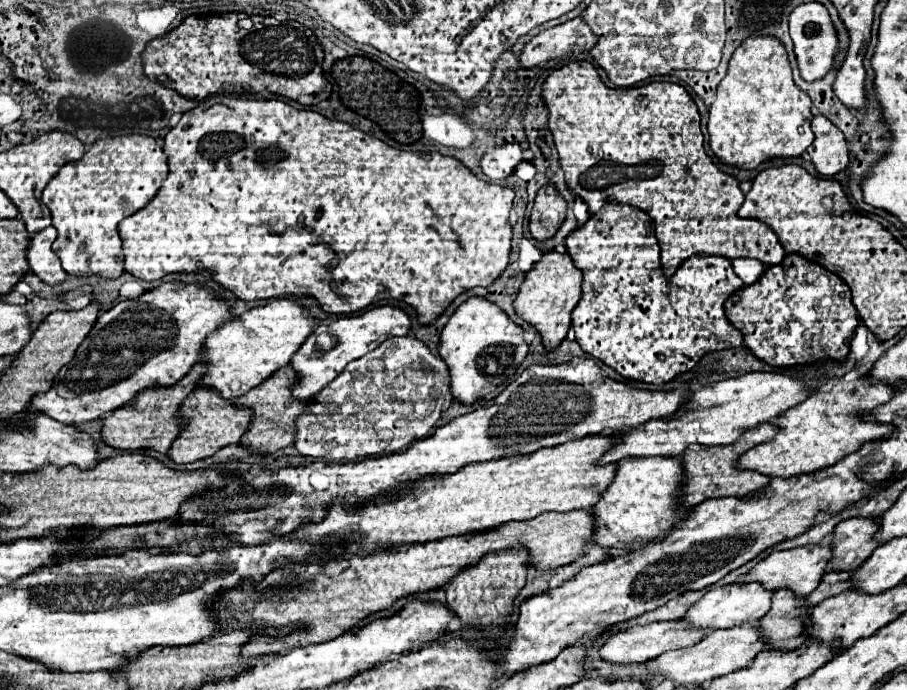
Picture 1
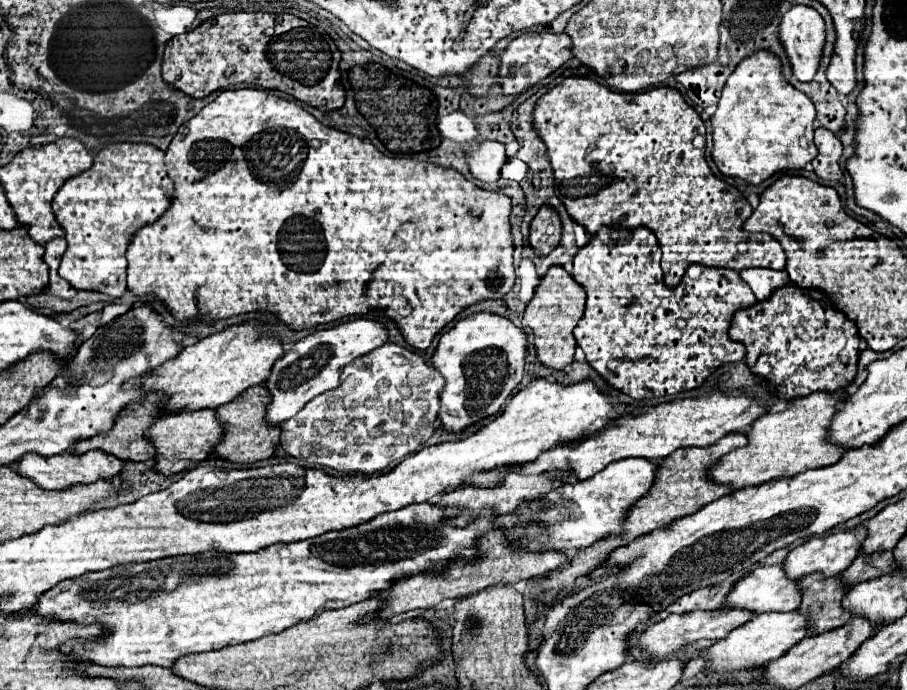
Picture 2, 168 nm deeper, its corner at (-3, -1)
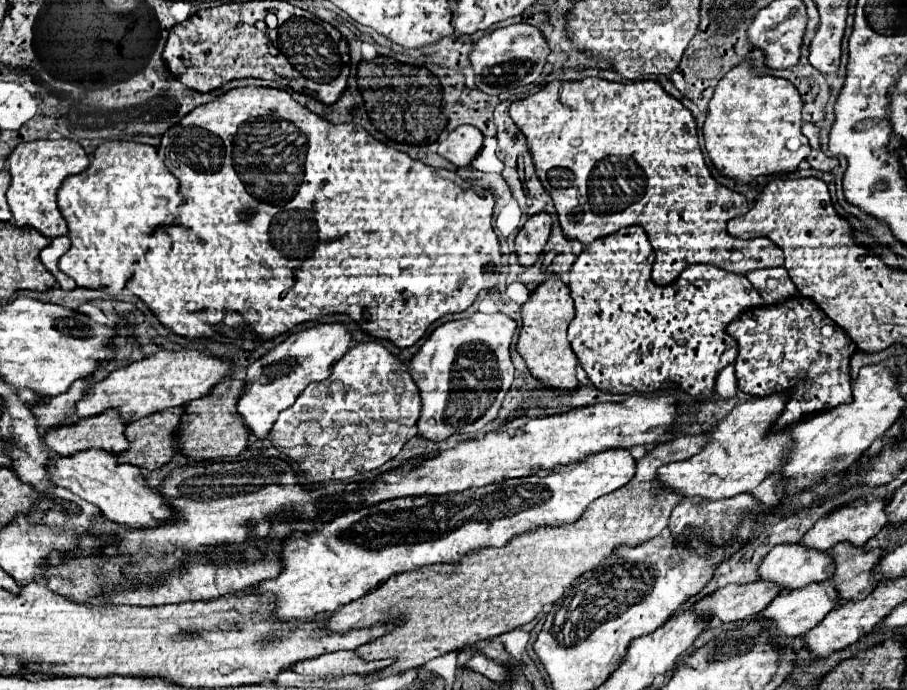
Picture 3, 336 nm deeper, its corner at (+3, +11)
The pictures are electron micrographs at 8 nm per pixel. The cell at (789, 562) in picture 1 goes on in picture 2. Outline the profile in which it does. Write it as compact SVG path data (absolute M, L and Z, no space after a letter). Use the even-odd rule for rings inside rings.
M858 527L856 531L846 531L846 533L832 533L828 537L820 537L820 539L810 539L806 541L804 545L800 547L794 547L788 557L784 559L784 571L788 575L788 579L796 581L804 575L810 575L810 573L822 573L824 577L834 577L834 575L840 575L850 563L852 559L856 559L856 555L860 553L860 547L862 547L862 541L866 537L866 531L864 527Z

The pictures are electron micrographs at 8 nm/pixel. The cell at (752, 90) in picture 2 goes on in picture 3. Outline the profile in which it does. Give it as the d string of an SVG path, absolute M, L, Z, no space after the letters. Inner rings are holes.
M746 63L720 79L710 99L704 123L704 143L712 165L730 179L752 183L760 175L792 173L808 157L810 145L802 135L802 99L796 87L778 77L756 77Z

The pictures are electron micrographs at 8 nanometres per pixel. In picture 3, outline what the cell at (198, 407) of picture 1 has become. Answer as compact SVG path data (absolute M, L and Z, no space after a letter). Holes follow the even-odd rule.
M176 407L176 409L152 413L144 419L138 419L138 421L132 421L130 425L126 425L126 439L130 441L130 447L124 453L118 453L118 463L130 463L136 467L144 467L148 471L154 471L162 465L166 465L178 451L176 439L174 439L174 429L180 423L180 415L182 415L182 409Z

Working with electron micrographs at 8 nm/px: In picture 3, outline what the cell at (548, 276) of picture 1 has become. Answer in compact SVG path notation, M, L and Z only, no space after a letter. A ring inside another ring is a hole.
M548 275L548 279L530 295L530 299L522 305L522 329L516 343L516 351L526 361L530 375L542 383L542 387L556 389L556 393L570 393L580 383L576 379L574 353L570 351L566 329L574 319L574 301L570 297L570 289L556 277Z

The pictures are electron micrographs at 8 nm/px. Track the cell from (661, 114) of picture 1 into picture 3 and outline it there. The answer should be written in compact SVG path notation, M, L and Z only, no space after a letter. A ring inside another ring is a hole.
M598 77L552 81L538 93L514 101L510 105L510 117L526 137L536 175L554 201L566 239L580 241L586 247L594 239L612 235L622 227L640 225L652 249L660 251L660 263L656 263L656 273L652 273L656 285L674 283L694 263L708 263L738 275L784 263L782 249L772 241L740 241L726 233L726 223L744 215L748 201L744 195L716 183L704 163L692 113L656 81L612 83Z

